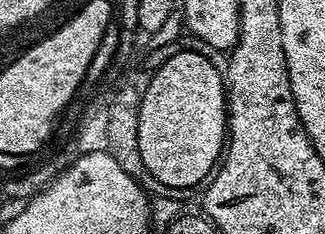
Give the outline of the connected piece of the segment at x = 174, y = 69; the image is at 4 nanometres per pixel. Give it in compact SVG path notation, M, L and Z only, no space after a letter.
M174 52L152 75L140 105L138 152L142 152L142 164L162 184L199 187L217 169L225 146L226 82L221 71L205 54Z

